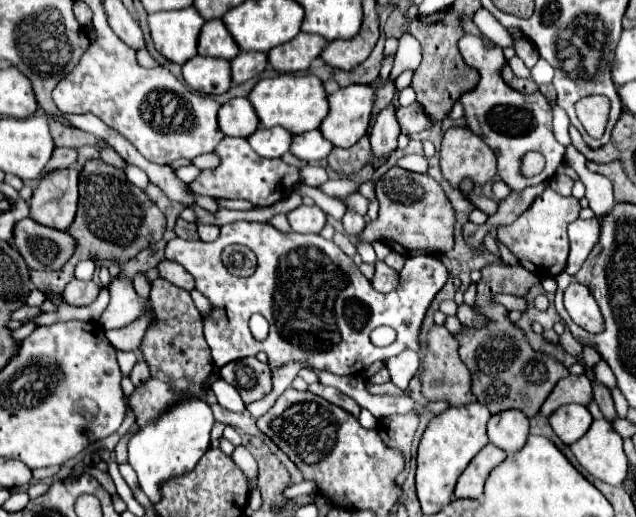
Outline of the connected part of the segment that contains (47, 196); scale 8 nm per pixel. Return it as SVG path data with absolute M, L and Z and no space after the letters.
M54 170L46 174L30 198L30 218L54 230L68 230L76 216L78 170Z

